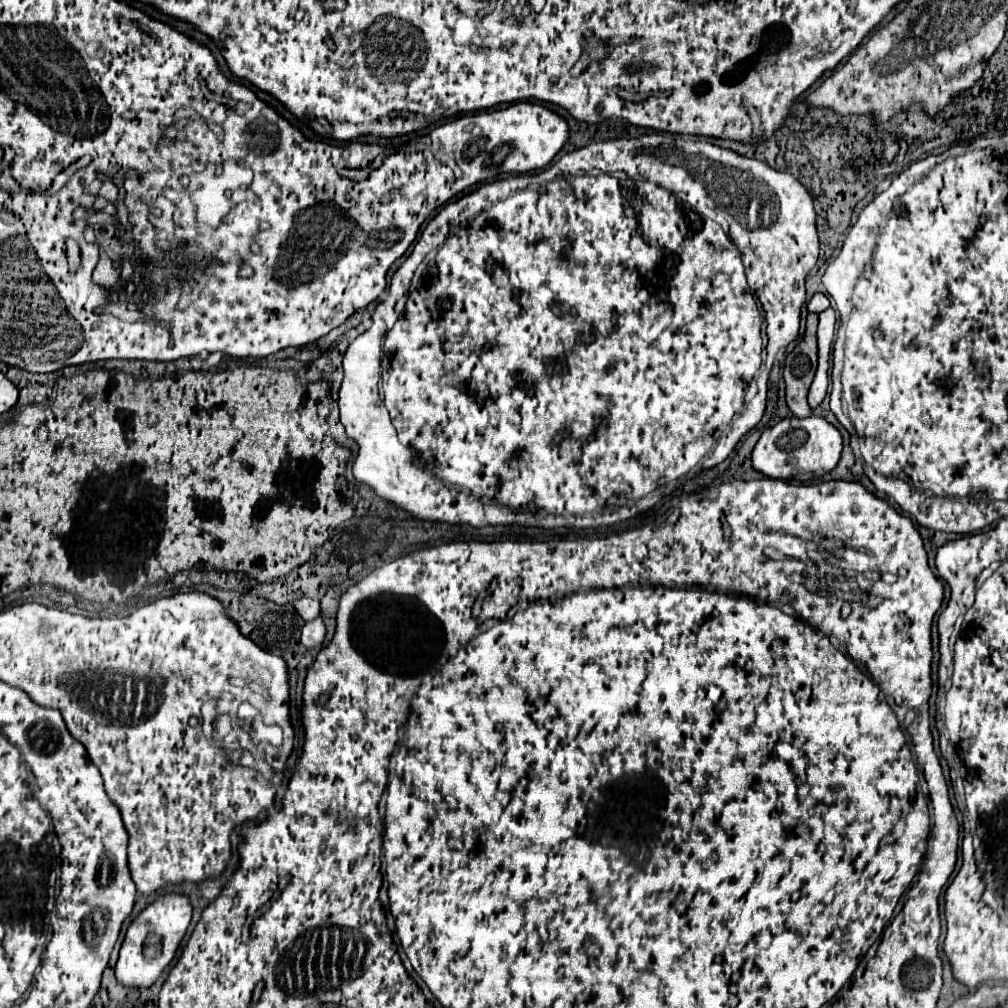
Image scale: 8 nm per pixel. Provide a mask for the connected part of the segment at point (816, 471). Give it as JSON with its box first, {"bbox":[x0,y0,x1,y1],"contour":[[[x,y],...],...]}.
{"bbox":[752,416,842,482],"contour":[[[818,416],[784,418],[772,428],[762,432],[760,440],[752,450],[752,468],[768,478],[810,482],[830,472],[838,464],[840,452],[842,452],[842,436],[824,418]]]}

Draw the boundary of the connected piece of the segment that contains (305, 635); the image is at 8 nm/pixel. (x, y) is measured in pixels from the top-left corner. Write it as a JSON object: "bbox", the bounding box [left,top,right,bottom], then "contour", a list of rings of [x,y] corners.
{"bbox":[302,618,326,648],"contour":[[[314,618],[312,622],[306,622],[302,626],[302,644],[306,648],[314,648],[314,646],[320,646],[324,642],[324,636],[326,636],[326,628],[324,628],[324,622],[322,618]]]}

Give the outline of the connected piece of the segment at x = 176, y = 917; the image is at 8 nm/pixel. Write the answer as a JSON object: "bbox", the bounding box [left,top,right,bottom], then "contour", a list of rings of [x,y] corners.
{"bbox":[116,894,192,988],"contour":[[[162,894],[154,898],[140,914],[134,918],[126,930],[120,958],[116,962],[116,978],[124,986],[132,988],[148,988],[156,982],[162,970],[172,962],[180,940],[184,938],[192,920],[192,904],[184,894]]]}

